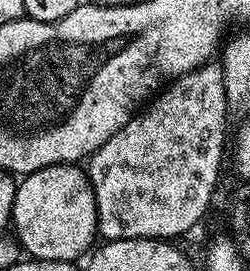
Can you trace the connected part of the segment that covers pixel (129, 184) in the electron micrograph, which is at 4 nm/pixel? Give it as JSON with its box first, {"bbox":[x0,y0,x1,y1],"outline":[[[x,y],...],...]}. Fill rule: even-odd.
{"bbox":[86,63,230,241],"outline":[[[209,63],[198,67],[189,73],[183,73],[181,77],[175,78],[163,91],[156,94],[148,102],[146,108],[139,115],[132,117],[122,131],[118,131],[98,151],[93,153],[86,161],[86,172],[88,182],[92,184],[94,199],[96,200],[96,232],[104,241],[121,241],[122,239],[150,239],[158,241],[161,239],[180,239],[183,233],[188,233],[204,217],[204,212],[208,209],[208,204],[212,201],[212,196],[216,193],[216,184],[220,181],[220,164],[226,161],[226,141],[224,136],[229,136],[228,113],[230,106],[226,99],[226,87],[224,86],[224,67],[220,63]]]}

